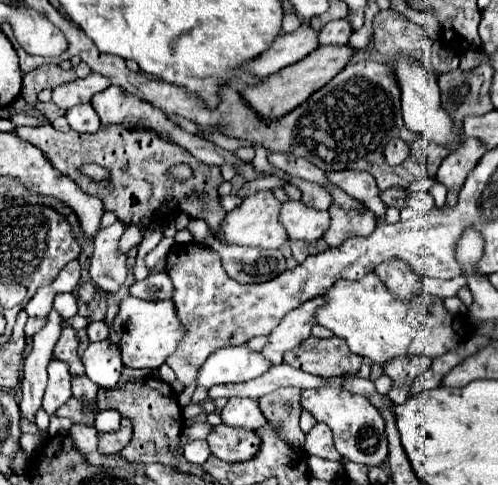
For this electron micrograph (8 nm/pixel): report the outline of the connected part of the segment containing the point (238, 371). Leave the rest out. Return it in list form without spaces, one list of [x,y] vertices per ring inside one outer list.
[[[231,345],[225,349],[217,349],[199,369],[197,383],[187,386],[178,396],[179,405],[181,408],[190,405],[191,397],[197,385],[205,385],[209,389],[211,385],[219,385],[219,383],[243,383],[243,381],[251,381],[251,379],[265,375],[271,367],[273,365],[269,365],[269,361],[265,361],[265,357],[261,357],[261,351],[251,351],[247,345]]]

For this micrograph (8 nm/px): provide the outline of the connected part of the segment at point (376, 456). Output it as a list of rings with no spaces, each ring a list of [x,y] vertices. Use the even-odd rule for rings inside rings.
[[[346,376],[327,379],[325,385],[317,389],[301,389],[301,407],[309,411],[315,421],[325,423],[333,431],[337,451],[355,463],[363,465],[383,465],[387,459],[387,435],[385,435],[385,421],[381,413],[361,395],[343,391],[343,381]]]

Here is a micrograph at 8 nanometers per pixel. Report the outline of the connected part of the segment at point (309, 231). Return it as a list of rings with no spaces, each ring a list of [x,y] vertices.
[[[287,201],[281,209],[281,223],[291,239],[317,241],[331,225],[327,211],[319,211],[303,205],[301,201]]]

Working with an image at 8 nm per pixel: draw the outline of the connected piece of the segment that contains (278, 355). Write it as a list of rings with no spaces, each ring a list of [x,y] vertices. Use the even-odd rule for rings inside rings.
[[[315,297],[305,301],[301,307],[289,311],[281,323],[269,335],[269,343],[263,349],[263,355],[273,363],[283,363],[283,353],[297,347],[311,335],[311,327],[315,325],[315,311],[325,303],[325,297]]]

